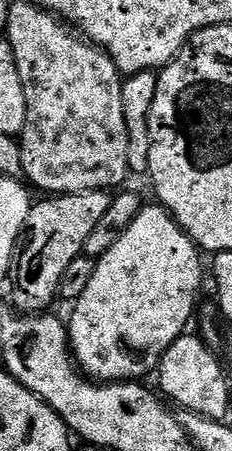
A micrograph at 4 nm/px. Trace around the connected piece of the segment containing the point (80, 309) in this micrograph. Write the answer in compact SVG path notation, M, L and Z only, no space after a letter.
M157 203L147 204L132 219L132 227L112 243L103 257L97 258L92 280L80 299L73 302L68 316L70 352L78 368L99 383L137 382L145 373L153 374L162 357L187 332L199 308L198 292L202 289L203 254L192 238L176 223L167 209Z

